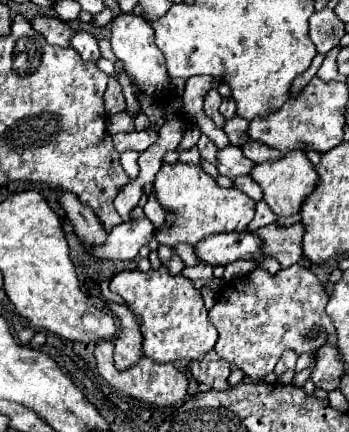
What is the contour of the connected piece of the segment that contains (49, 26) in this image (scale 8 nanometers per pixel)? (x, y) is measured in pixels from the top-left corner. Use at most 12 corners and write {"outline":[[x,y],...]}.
{"outline":[[54,16],[30,20],[50,44],[68,46],[74,30]]}

